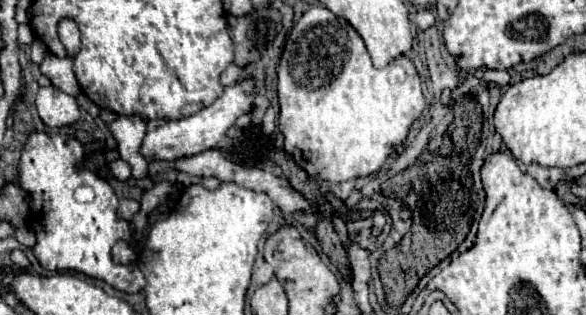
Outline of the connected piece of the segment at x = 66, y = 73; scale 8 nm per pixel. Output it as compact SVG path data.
M66 45L66 49L68 49L68 57L66 59L60 59L60 57L54 57L52 53L46 53L46 57L44 57L42 65L40 65L40 71L46 77L50 77L54 87L58 87L64 93L76 97L80 93L80 85L78 85L78 81L74 77L74 71L72 71L72 57L78 51L78 45L76 47Z

